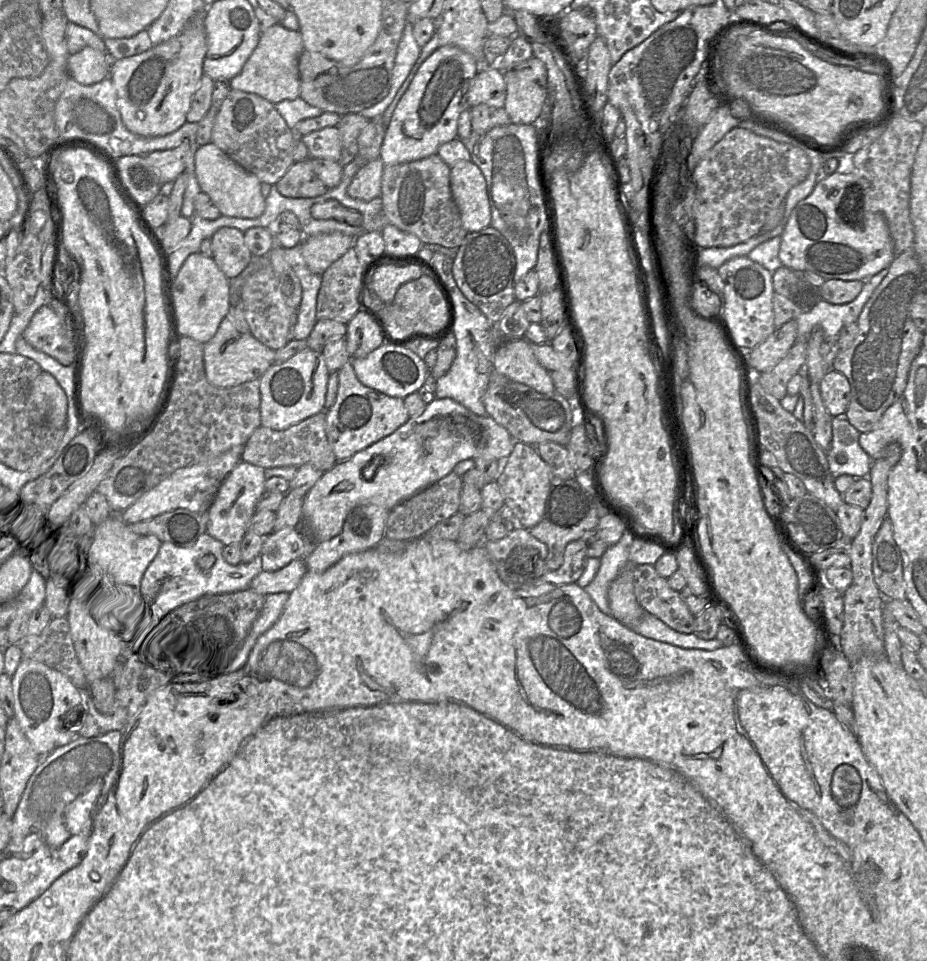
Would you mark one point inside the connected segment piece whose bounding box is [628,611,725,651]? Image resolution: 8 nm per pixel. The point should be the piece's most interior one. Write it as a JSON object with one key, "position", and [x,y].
{"position":[649,626]}

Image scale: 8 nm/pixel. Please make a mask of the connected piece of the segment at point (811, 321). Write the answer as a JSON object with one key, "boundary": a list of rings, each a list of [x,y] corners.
{"boundary":[[[885,268],[863,281],[864,285],[859,295],[847,304],[831,304],[822,299],[809,312],[799,313],[793,318],[797,324],[798,339],[808,337],[812,328],[820,325],[824,332],[824,341],[835,345],[841,328],[848,323],[857,323],[863,306],[887,273],[888,269]]]}

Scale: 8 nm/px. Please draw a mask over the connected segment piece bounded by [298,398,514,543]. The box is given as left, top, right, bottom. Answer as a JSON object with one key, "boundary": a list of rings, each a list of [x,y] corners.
{"boundary":[[[435,398],[425,410],[409,420],[390,435],[355,453],[351,458],[338,461],[306,493],[302,507],[300,532],[317,543],[338,535],[347,515],[356,507],[374,504],[391,510],[399,503],[436,483],[449,473],[457,463],[466,459],[507,460],[513,450],[514,440],[509,432],[489,415],[476,415],[450,398]]]}

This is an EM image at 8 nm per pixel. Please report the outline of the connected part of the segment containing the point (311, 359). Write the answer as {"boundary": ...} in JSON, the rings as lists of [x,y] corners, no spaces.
{"boundary":[[[305,349],[283,363],[274,363],[259,379],[261,425],[285,430],[324,410],[330,371],[321,350]]]}

